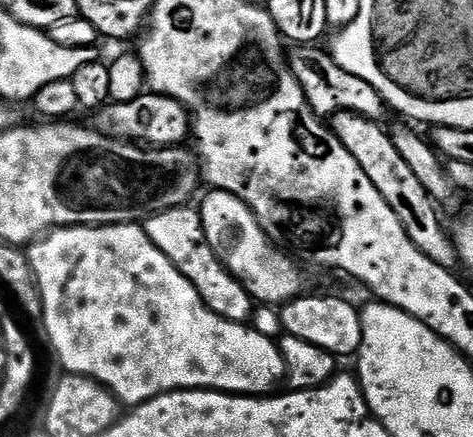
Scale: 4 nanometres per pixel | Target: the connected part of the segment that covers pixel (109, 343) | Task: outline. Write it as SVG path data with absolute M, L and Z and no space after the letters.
M122 222L116 226L60 226L30 243L27 259L31 271L35 273L35 283L39 286L43 301L41 325L47 329L47 338L51 341L60 364L67 369L64 371L71 376L91 378L106 390L110 390L124 407L134 408L140 406L142 402L148 402L162 394L171 394L175 390L218 390L225 394L240 396L267 396L276 389L274 386L278 382L284 381L287 369L276 339L261 336L261 332L257 332L254 325L225 320L217 316L217 312L209 309L205 300L197 296L197 288L193 288L193 284L189 284L189 280L185 280L185 276L181 276L181 272L177 272L173 264L169 264L165 252L161 252L161 248L157 248L157 244L149 240L142 225Z

